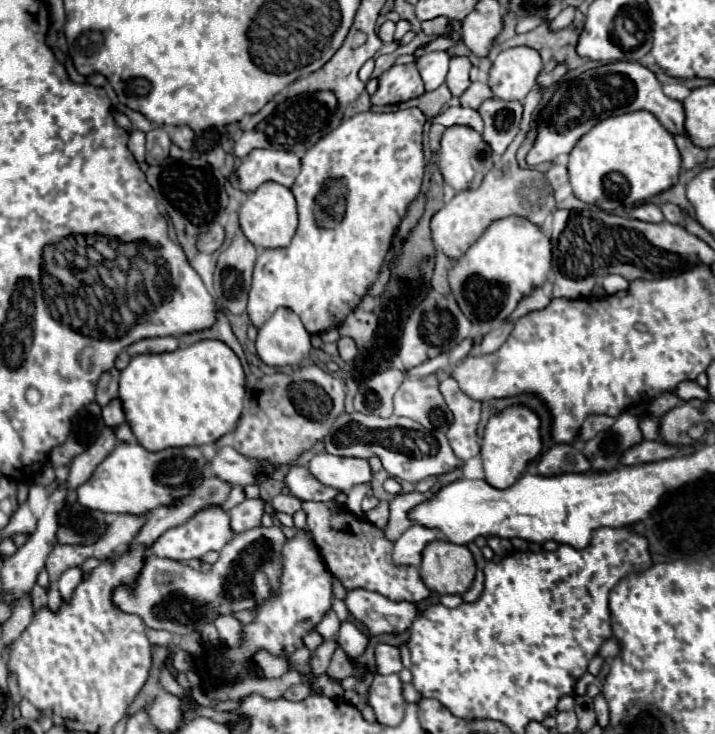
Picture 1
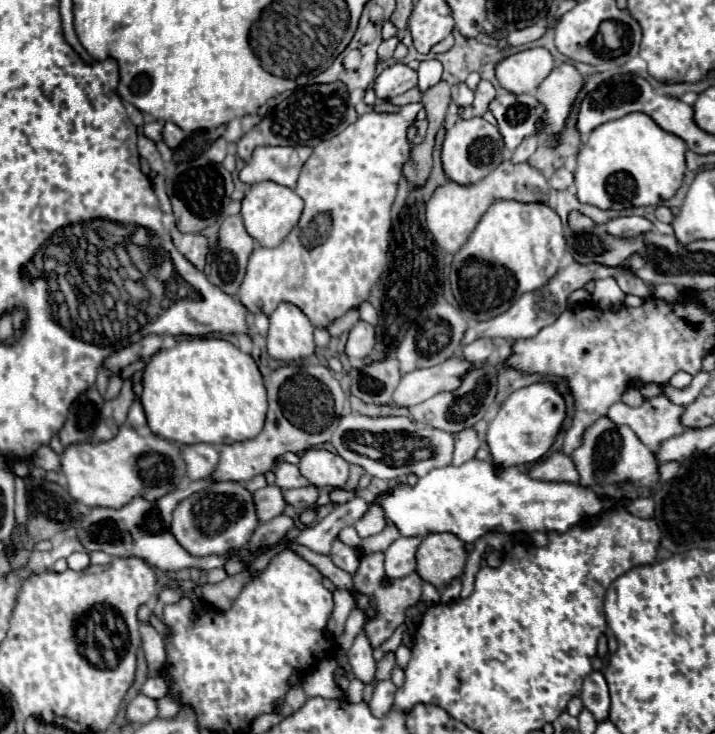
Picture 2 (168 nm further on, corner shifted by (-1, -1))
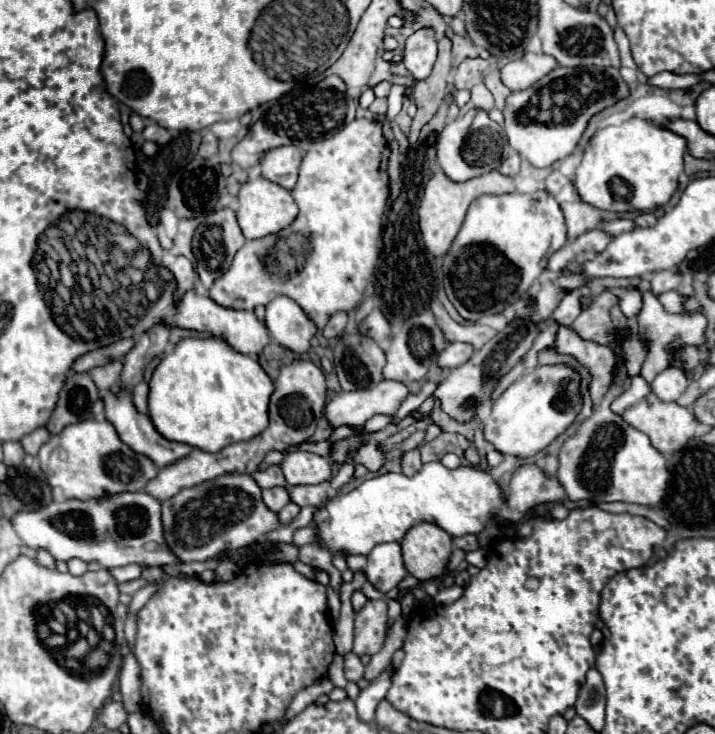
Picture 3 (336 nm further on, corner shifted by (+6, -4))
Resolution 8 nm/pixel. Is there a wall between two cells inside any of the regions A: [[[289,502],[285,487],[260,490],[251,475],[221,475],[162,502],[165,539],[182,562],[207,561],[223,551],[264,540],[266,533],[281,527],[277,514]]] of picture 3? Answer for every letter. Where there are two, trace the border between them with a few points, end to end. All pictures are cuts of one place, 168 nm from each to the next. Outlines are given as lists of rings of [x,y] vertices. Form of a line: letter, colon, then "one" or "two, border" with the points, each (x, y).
A: two, border (261, 490), (260, 495), (264, 505), (276, 514)

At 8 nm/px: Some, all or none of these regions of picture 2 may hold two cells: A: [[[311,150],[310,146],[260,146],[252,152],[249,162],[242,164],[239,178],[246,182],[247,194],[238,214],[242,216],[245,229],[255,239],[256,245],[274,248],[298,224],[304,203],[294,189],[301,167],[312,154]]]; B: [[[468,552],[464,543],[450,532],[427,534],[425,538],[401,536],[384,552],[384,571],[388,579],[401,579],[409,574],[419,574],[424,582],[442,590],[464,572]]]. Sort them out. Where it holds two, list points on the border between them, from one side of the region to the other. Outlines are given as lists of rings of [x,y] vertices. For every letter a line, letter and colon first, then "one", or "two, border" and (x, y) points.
A: two, border (247, 186), (251, 183), (270, 180), (287, 185), (293, 189)
B: two, border (422, 538), (414, 553), (416, 572)

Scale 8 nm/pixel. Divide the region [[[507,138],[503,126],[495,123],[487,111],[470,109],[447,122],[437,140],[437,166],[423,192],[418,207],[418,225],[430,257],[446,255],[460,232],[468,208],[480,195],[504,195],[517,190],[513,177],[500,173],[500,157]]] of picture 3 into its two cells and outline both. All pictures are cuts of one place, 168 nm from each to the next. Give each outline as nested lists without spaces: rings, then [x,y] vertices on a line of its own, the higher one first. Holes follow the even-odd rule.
[[[470,109],[459,114],[453,121],[447,122],[437,140],[438,171],[444,172],[448,179],[456,183],[468,182],[470,179],[485,175],[490,171],[499,170],[500,157],[507,138],[503,126],[495,123],[487,111]]]
[[[436,170],[426,184],[417,210],[418,225],[420,232],[422,232],[424,246],[428,249],[430,257],[434,258],[434,255],[438,255],[438,258],[442,258],[443,255],[446,255],[454,238],[460,232],[468,208],[480,195],[504,195],[516,190],[516,180],[513,177],[502,175],[500,170],[490,171],[485,175],[480,175],[480,177],[475,177],[463,183],[453,182],[444,175],[444,172]]]

